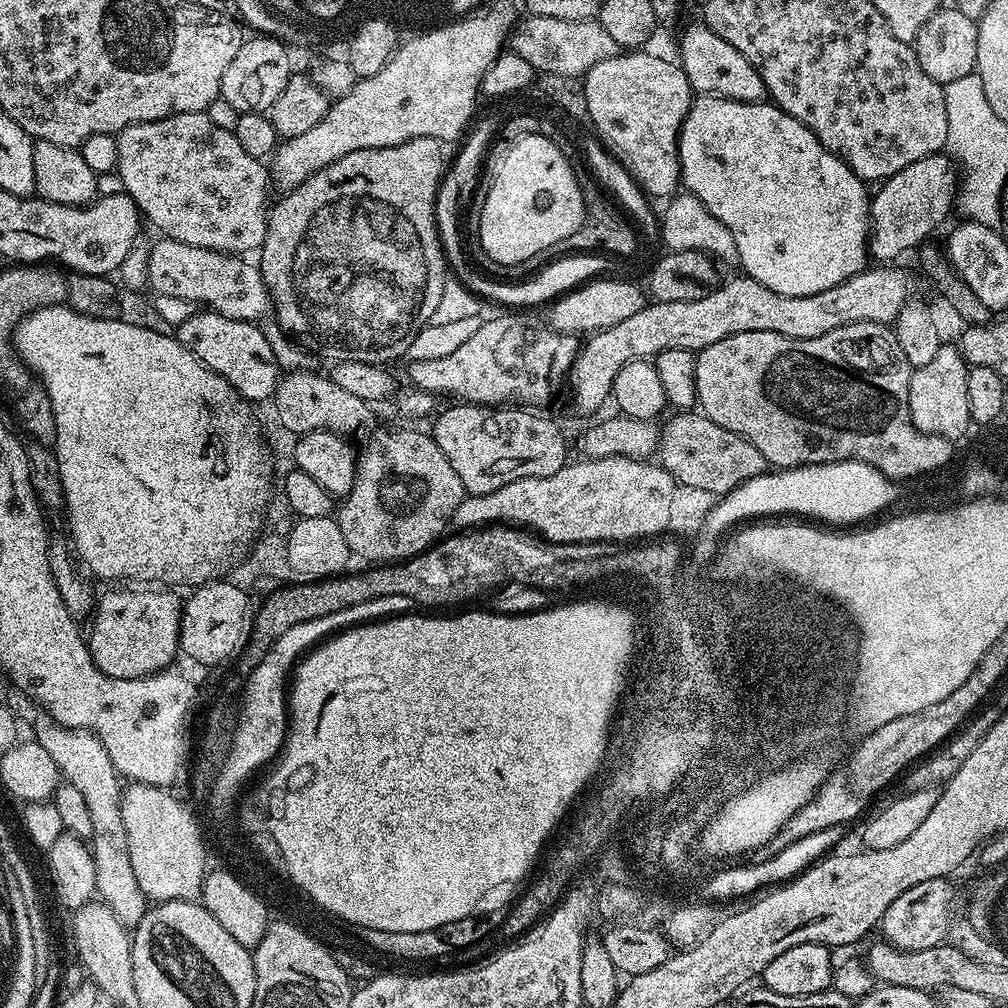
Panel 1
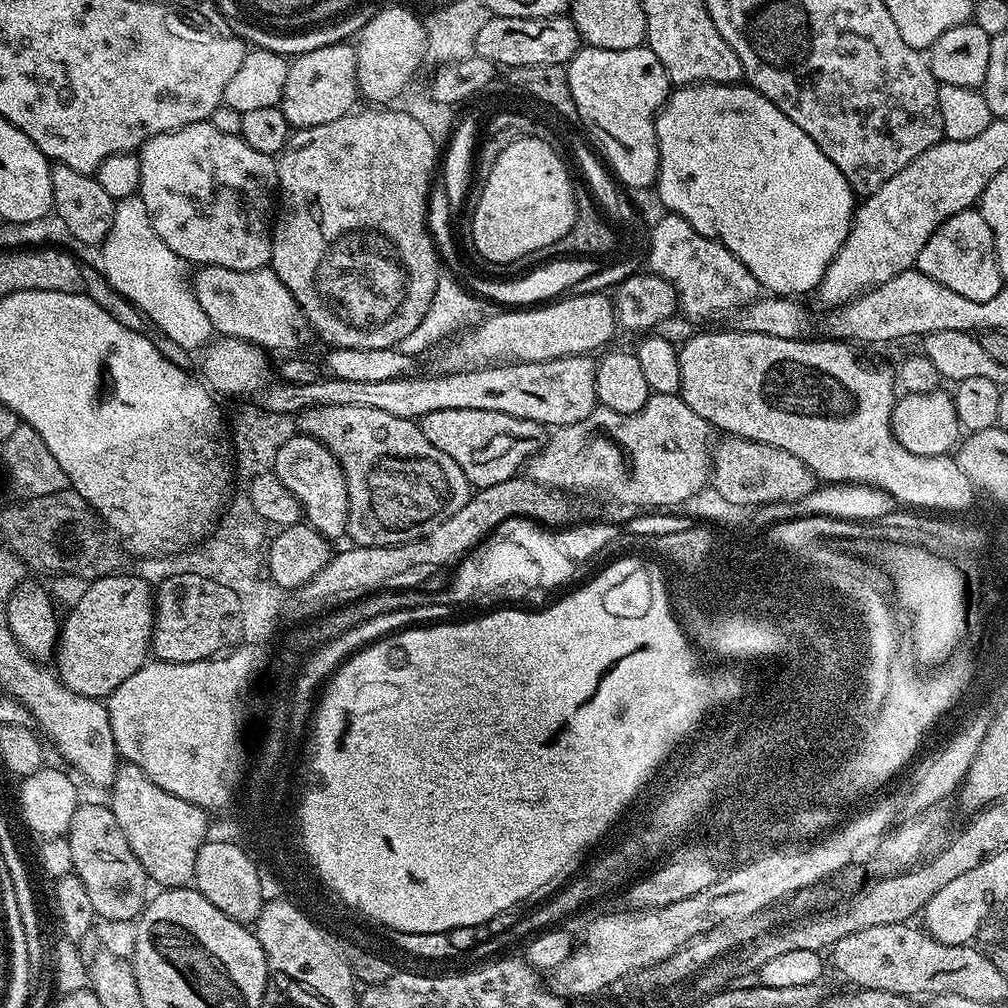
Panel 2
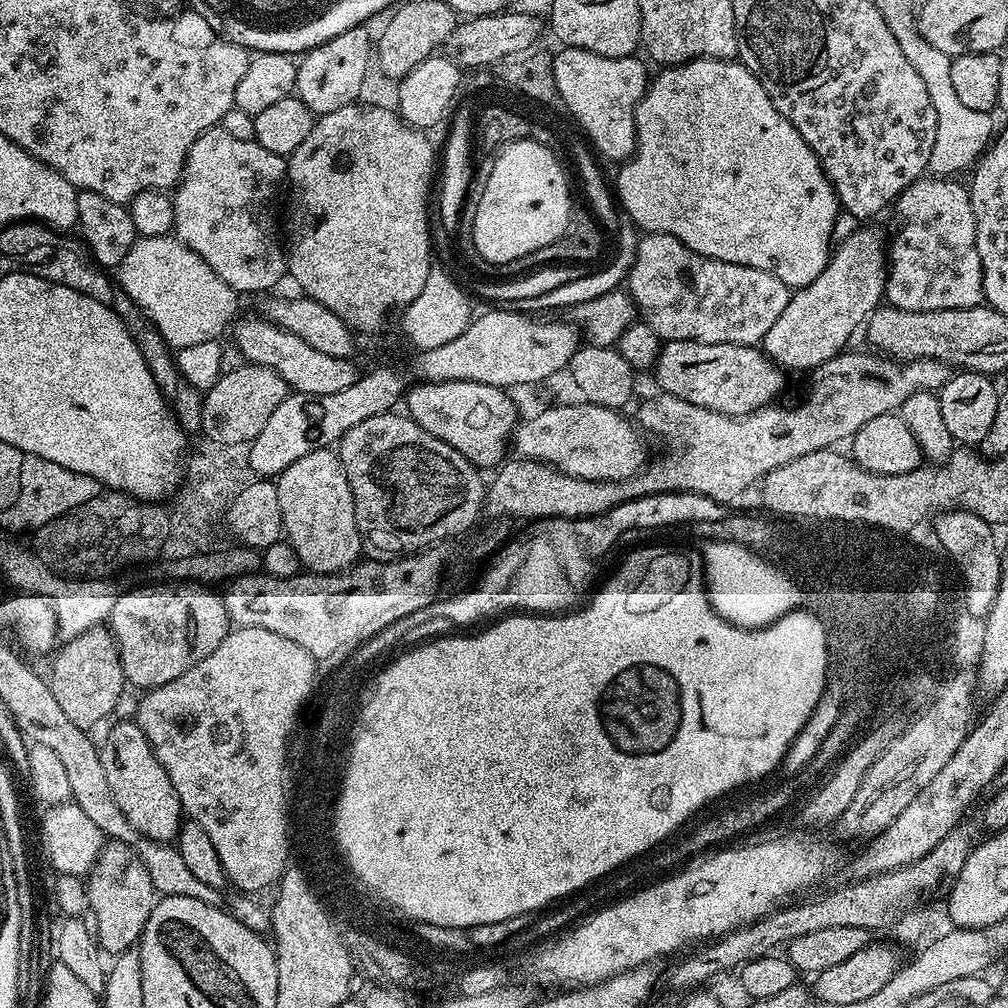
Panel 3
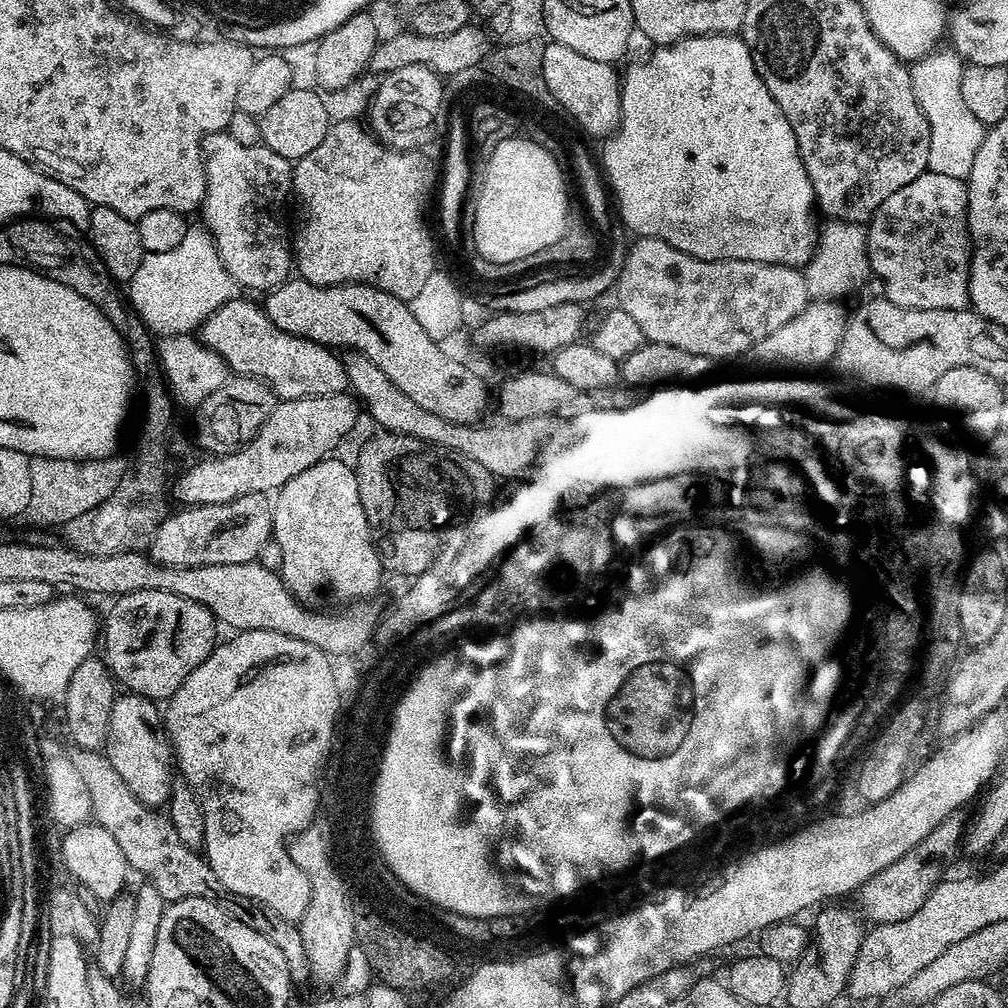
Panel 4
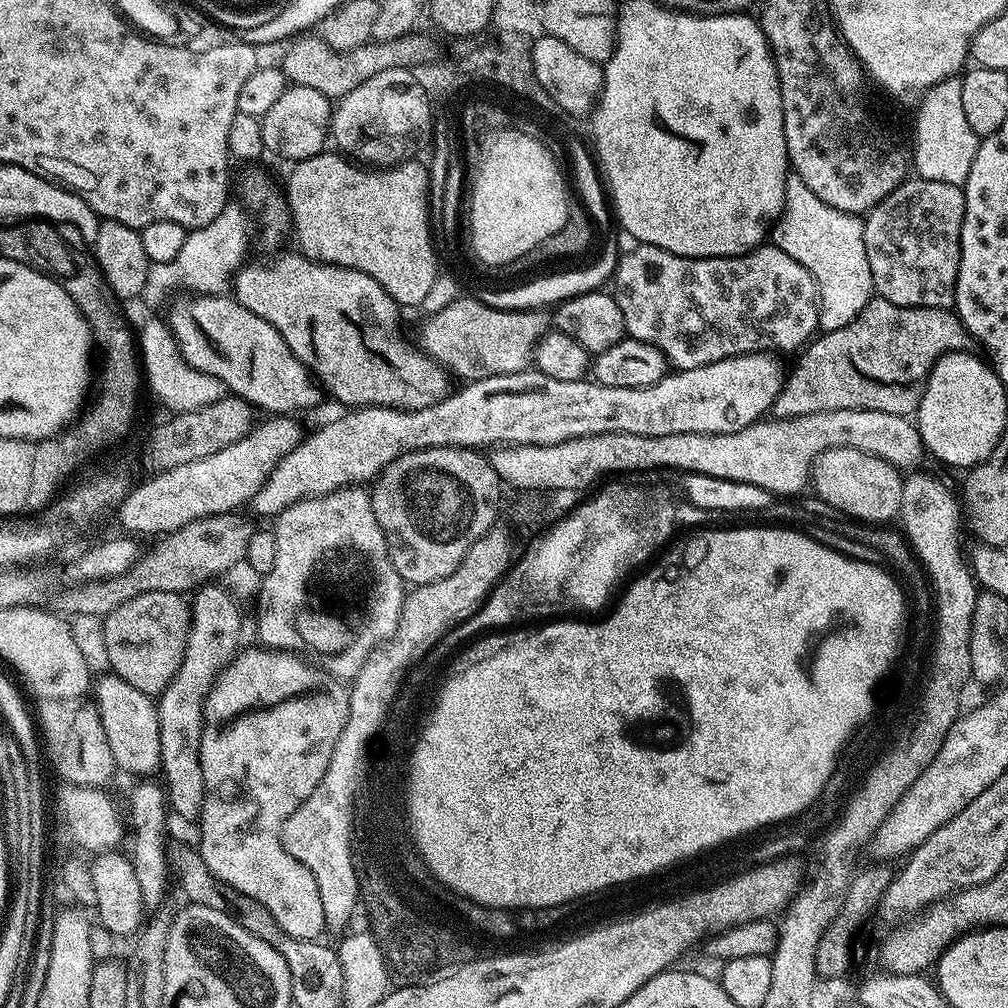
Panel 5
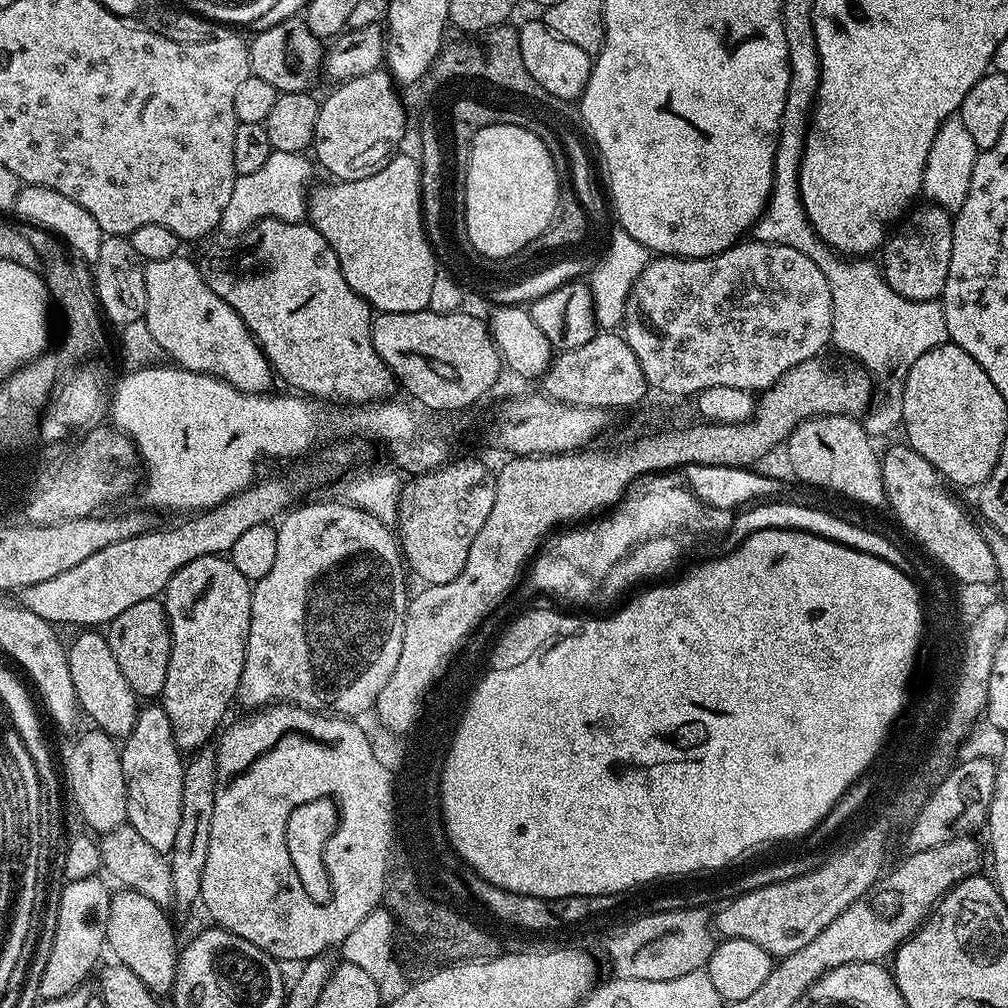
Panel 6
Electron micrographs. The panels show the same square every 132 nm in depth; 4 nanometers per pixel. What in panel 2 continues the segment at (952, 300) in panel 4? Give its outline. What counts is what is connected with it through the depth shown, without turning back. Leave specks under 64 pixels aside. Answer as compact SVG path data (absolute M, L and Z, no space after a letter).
M978 210L959 212L942 222L942 226L930 234L930 242L922 246L922 254L918 254L914 268L926 274L926 278L954 290L954 294L970 298L970 302L990 302L1006 284L1006 277L998 266L994 234Z

